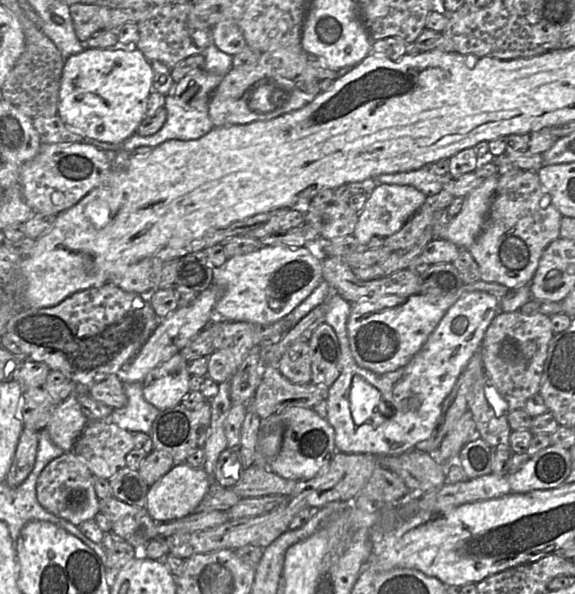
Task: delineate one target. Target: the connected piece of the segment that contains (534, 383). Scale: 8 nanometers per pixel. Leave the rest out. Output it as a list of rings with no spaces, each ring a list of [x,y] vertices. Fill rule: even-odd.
[[[520,311],[499,312],[486,330],[480,351],[489,383],[505,400],[509,411],[523,409],[526,401],[539,394],[549,344],[554,336],[550,316],[545,313],[525,315]]]

